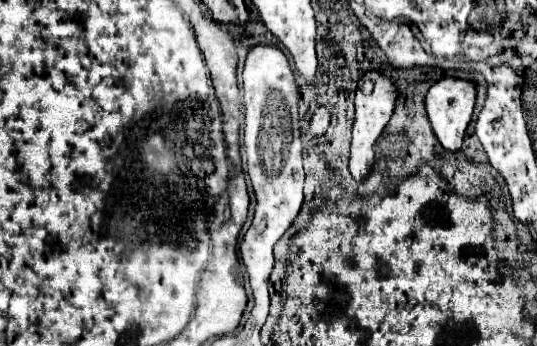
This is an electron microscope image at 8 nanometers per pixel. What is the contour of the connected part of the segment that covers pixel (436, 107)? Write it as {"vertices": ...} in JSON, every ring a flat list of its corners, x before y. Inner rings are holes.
{"vertices":[[442,78,440,82,436,82,424,100,426,106,426,116,430,120,430,126,434,130,434,136,438,138,438,142,450,150,456,152,462,146,464,140,464,132,468,128,468,122,472,118,472,110,476,104,476,88,472,82,468,80,458,80,458,78]]}

